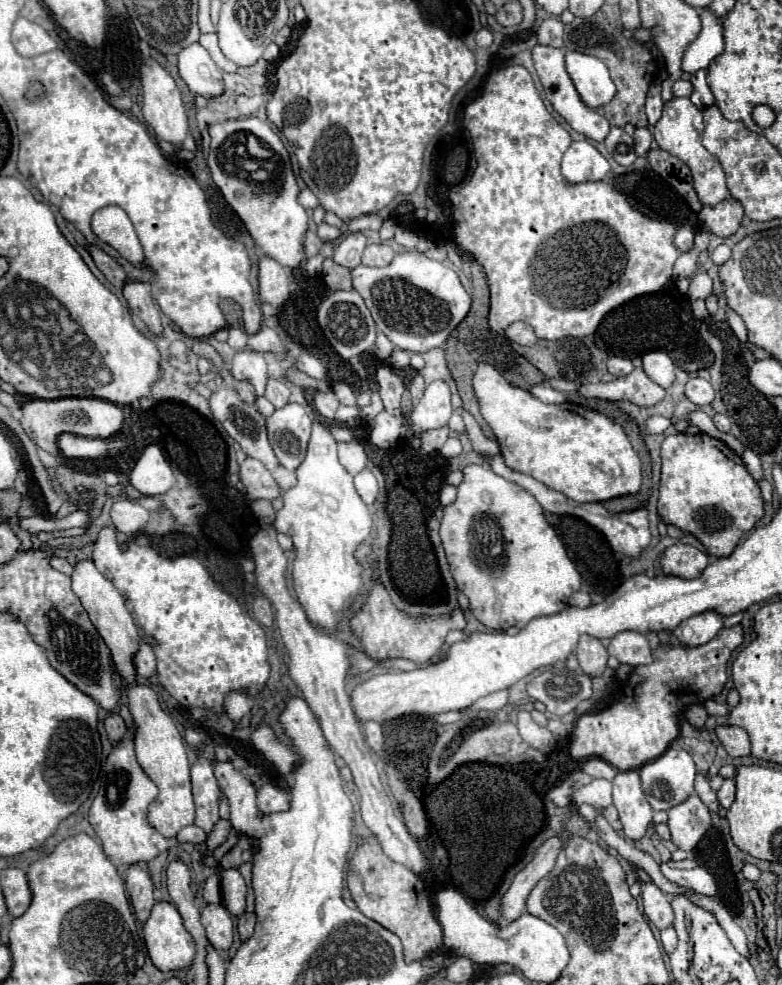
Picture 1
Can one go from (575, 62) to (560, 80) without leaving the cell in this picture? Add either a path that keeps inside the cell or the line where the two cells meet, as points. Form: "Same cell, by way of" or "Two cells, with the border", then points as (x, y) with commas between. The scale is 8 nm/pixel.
Two cells, with the border (566, 51), (566, 71), (568, 71), (570, 79), (574, 82), (576, 91), (578, 91), (586, 105), (600, 110)

